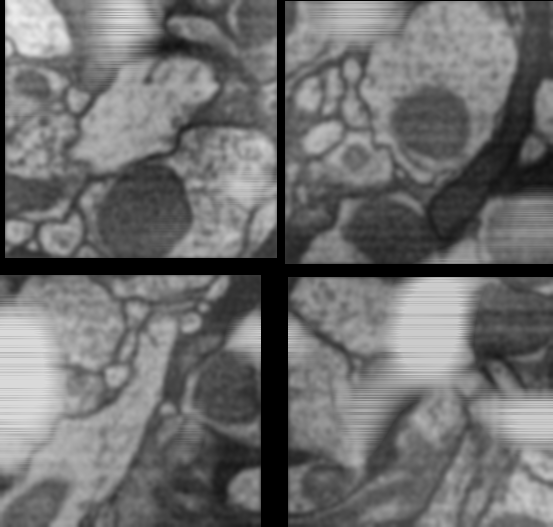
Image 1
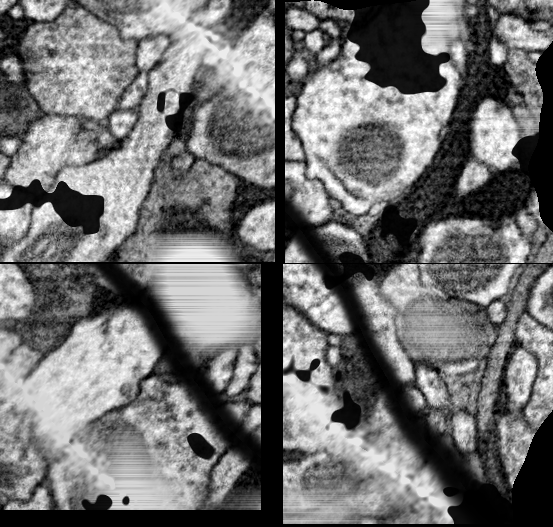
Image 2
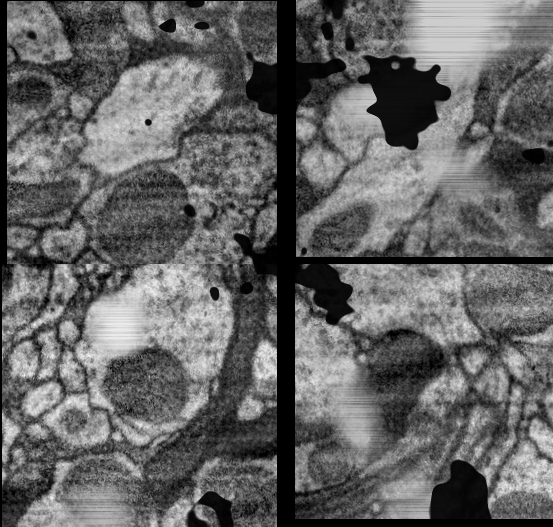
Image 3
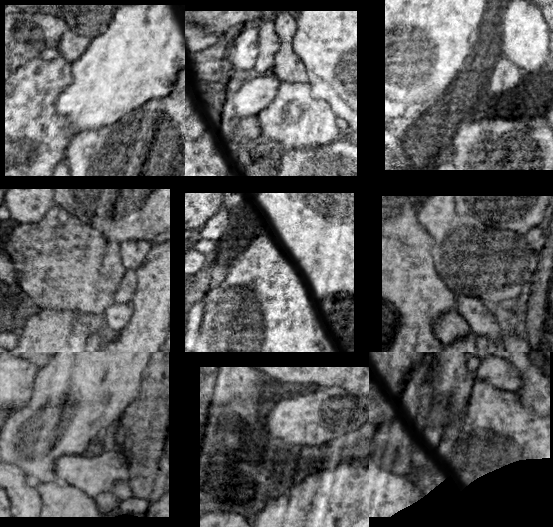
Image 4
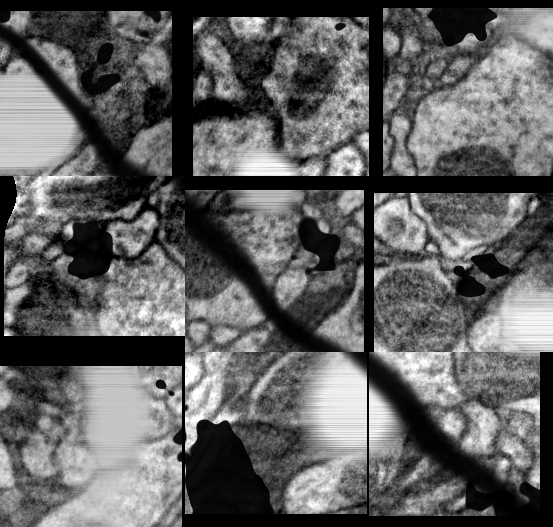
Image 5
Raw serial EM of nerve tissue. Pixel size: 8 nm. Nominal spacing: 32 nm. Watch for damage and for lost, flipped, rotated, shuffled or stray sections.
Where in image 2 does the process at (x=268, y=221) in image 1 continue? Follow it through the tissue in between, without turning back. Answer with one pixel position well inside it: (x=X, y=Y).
(x=234, y=464)

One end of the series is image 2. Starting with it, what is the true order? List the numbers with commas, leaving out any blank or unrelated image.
2, 4, 1, 3, 5

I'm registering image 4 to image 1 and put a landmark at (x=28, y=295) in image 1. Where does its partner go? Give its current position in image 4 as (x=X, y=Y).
(x=20, y=243)

